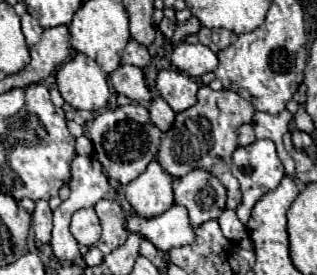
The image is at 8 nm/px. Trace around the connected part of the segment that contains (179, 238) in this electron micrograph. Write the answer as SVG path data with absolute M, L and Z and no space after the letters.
M176 202L164 214L154 218L146 218L132 212L126 218L126 230L144 236L164 254L168 254L172 248L192 246L196 242L196 234L194 228L190 226L188 210Z

